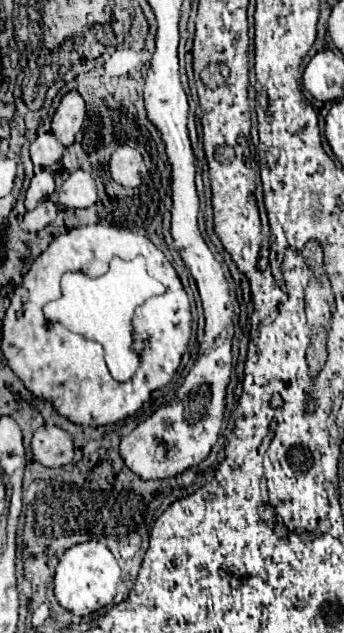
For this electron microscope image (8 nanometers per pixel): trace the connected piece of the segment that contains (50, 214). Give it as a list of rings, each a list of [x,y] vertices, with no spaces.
[[[45,199],[43,203],[39,203],[39,207],[35,207],[33,211],[27,211],[23,217],[23,229],[35,233],[41,231],[45,225],[49,225],[53,219],[57,217],[57,207],[53,201]]]

